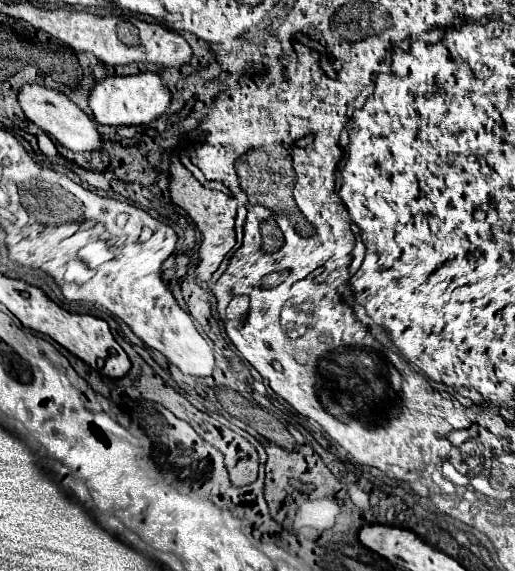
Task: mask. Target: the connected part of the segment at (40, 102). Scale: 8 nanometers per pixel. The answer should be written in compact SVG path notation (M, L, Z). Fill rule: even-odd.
M25 84L19 90L19 104L21 104L25 116L35 126L39 126L47 136L51 136L55 142L59 142L67 150L73 150L79 154L83 154L83 152L91 154L91 152L99 152L103 148L103 138L97 132L95 120L91 120L83 110L79 110L65 94L39 86L39 84Z

